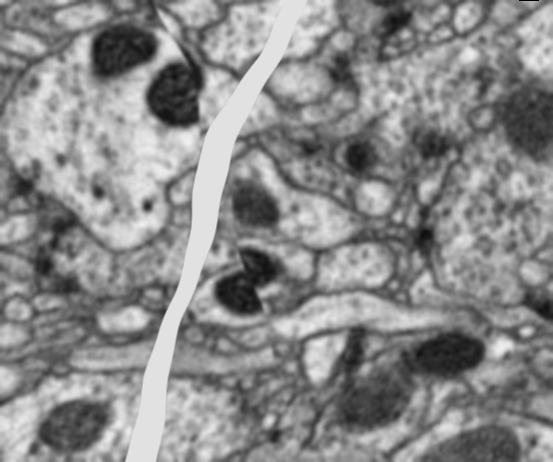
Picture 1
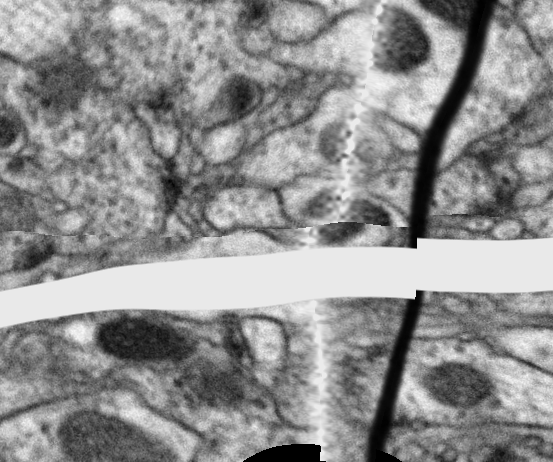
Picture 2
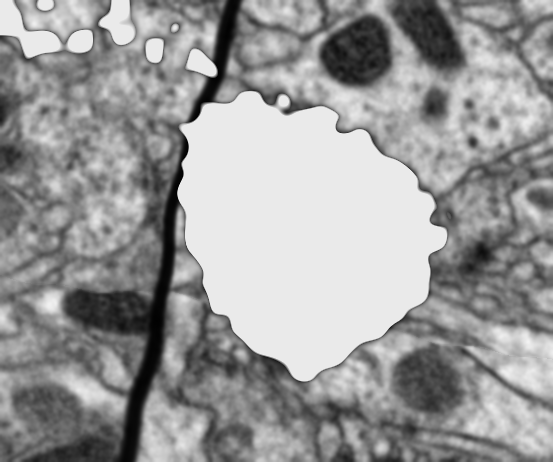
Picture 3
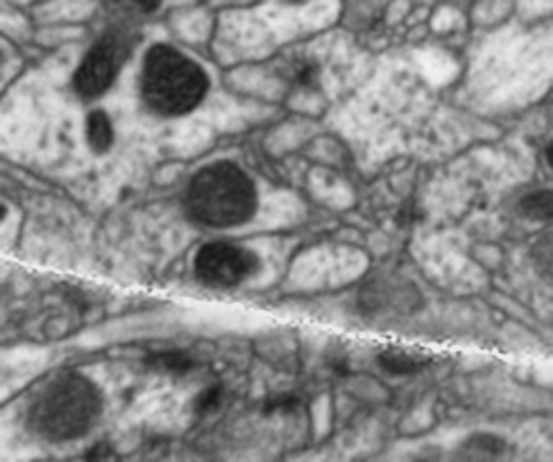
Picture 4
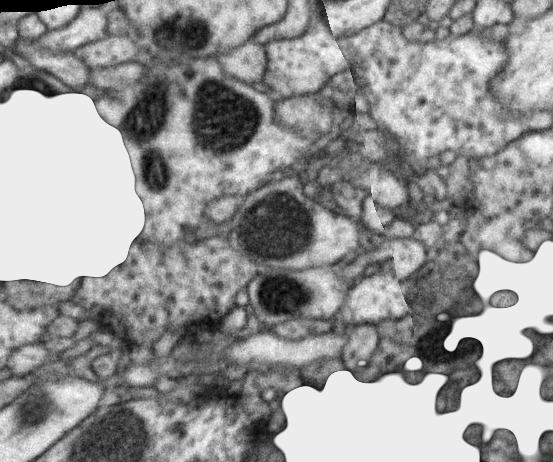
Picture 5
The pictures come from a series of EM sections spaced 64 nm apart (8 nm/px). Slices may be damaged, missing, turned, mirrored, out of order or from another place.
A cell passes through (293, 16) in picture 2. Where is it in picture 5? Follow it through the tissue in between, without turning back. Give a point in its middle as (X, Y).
(310, 117)

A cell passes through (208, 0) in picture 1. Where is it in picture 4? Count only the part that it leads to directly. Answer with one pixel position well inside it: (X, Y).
(194, 25)

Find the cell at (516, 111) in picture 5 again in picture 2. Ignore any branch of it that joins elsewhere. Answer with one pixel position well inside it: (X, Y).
(27, 15)

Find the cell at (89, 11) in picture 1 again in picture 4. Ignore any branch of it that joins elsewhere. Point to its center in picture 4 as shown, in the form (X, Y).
(70, 9)

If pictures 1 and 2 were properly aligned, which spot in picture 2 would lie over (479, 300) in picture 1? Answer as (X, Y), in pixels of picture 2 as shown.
(97, 247)

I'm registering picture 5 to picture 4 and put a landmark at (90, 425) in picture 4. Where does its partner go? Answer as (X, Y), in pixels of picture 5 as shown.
(143, 460)

